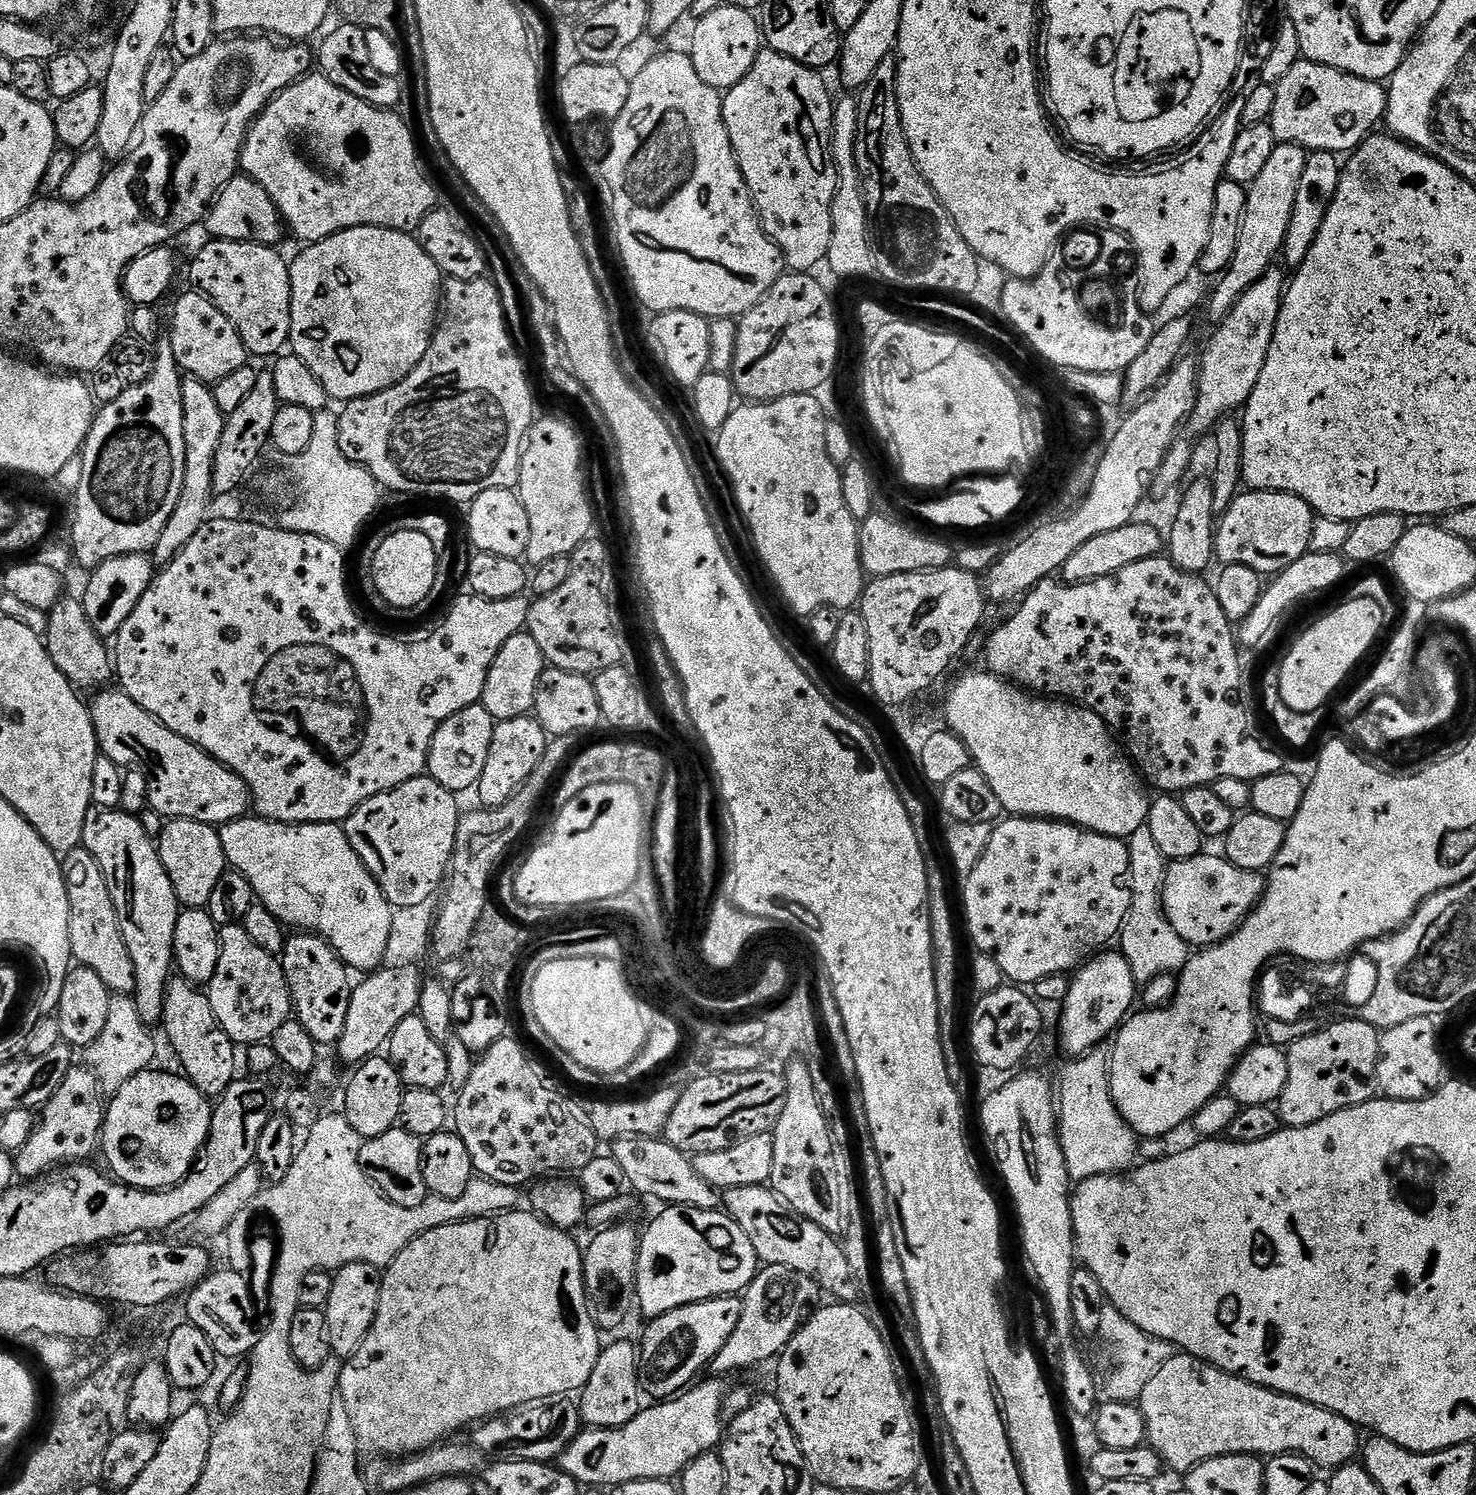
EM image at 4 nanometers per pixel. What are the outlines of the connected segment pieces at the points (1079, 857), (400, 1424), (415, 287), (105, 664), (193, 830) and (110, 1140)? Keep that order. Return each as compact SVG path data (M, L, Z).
M1004 818L993 827L990 842L986 850L974 866L974 870L963 881L964 884L964 916L968 919L968 936L977 953L989 956L998 962L1005 981L1016 986L1035 986L1042 978L1050 978L1050 974L1068 974L1080 967L1089 958L1095 957L1108 944L1117 939L1120 929L1132 905L1132 891L1128 889L1128 863L1130 854L1127 843L1118 836L1103 836L1080 828L1076 824L1065 824L1063 820L1037 820L1035 818Z
M517 1210L501 1212L499 1216L464 1220L460 1224L447 1224L414 1238L414 1242L410 1242L410 1246L406 1246L406 1250L402 1250L402 1254L398 1254L398 1258L394 1258L394 1262L383 1269L382 1294L374 1326L370 1326L370 1334L366 1334L355 1354L344 1360L348 1370L344 1372L344 1400L348 1400L348 1412L352 1412L352 1420L356 1420L356 1428L360 1428L360 1436L364 1436L364 1441L372 1444L372 1448L378 1448L384 1458L415 1456L417 1452L445 1443L460 1434L464 1427L475 1426L494 1416L501 1416L503 1412L513 1412L523 1404L551 1396L579 1393L586 1382L590 1382L590 1374L594 1374L594 1366L602 1351L602 1332L596 1327L588 1309L584 1253L572 1236L575 1235L554 1227L547 1220L541 1220L531 1210Z
M347 228L303 250L288 269L292 287L291 351L314 370L314 378L322 382L333 401L373 396L402 382L422 362L442 308L442 273L434 258L422 250L415 235L389 228Z
M61 599L49 613L48 628L44 635L48 653L54 664L75 687L82 690L105 687L114 674L114 664L109 649L107 652L103 637L90 626L83 603L79 599L68 599Z
M168 820L165 825L158 835L158 847L162 866L166 866L166 874L174 886L174 894L185 909L207 909L210 894L214 894L214 886L218 886L218 878L222 878L229 867L219 831L211 824L193 820Z
M149 1070L139 1072L122 1090L107 1101L102 1129L102 1152L112 1167L111 1175L121 1184L130 1188L159 1190L172 1188L184 1181L197 1154L208 1141L212 1125L213 1101L204 1096L183 1075L175 1076L172 1072L156 1072Z

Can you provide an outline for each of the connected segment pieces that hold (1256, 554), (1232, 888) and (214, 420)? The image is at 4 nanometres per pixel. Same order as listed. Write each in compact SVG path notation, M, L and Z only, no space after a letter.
M1244 490L1216 526L1216 560L1221 565L1246 566L1271 578L1309 552L1317 515L1302 498L1285 492Z
M1201 854L1194 858L1171 861L1164 874L1164 889L1160 892L1160 900L1164 904L1164 913L1170 926L1178 930L1178 938L1182 938L1196 950L1211 948L1212 945L1220 944L1227 936L1231 936L1259 904L1266 887L1265 877L1261 873L1242 870L1223 855L1208 855Z
M188 378L184 380L182 386L182 434L186 438L186 470L182 474L182 494L178 494L178 506L174 506L174 514L170 514L170 522L166 522L166 527L162 530L162 535L152 548L150 559L153 565L163 566L178 558L178 554L202 530L202 526L210 519L208 507L214 501L212 491L212 478L214 476L214 454L218 452L218 442L222 438L225 416L222 410L218 410L218 402L214 402L214 394L211 387L203 380Z

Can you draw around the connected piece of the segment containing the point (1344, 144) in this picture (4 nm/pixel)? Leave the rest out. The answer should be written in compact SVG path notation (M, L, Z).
M1303 58L1275 85L1275 90L1270 121L1274 138L1282 144L1297 144L1309 153L1355 152L1362 141L1373 135L1372 127L1379 120L1381 123L1388 111L1388 90L1381 81L1358 78Z

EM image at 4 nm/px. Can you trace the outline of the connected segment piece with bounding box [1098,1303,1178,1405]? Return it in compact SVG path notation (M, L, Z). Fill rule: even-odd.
M1109 1303L1106 1310L1102 1310L1102 1326L1098 1336L1112 1347L1112 1356L1116 1359L1116 1365L1108 1376L1106 1396L1109 1401L1118 1403L1135 1405L1139 1401L1142 1390L1146 1390L1147 1384L1150 1383L1150 1378L1154 1378L1154 1374L1158 1374L1158 1370L1162 1370L1162 1366L1166 1366L1166 1362L1170 1362L1170 1358L1178 1352L1170 1342L1162 1338L1154 1338L1146 1334L1146 1330L1138 1330L1138 1326L1130 1322L1130 1318L1126 1318Z

